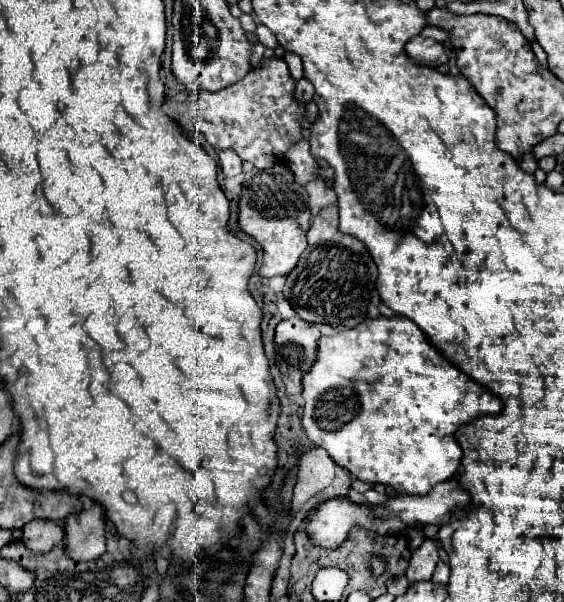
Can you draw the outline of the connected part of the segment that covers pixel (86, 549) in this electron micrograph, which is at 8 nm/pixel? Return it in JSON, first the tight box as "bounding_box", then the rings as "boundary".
{"bounding_box":[63,505,105,561],"boundary":[[[99,505],[63,521],[65,555],[73,561],[95,561],[105,553],[105,521]]]}

